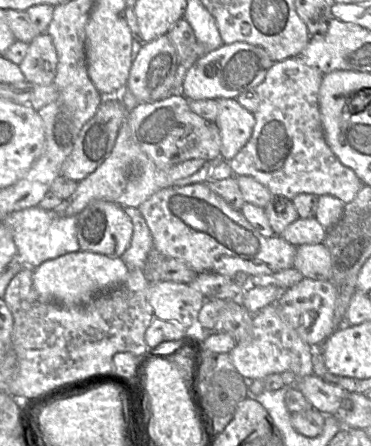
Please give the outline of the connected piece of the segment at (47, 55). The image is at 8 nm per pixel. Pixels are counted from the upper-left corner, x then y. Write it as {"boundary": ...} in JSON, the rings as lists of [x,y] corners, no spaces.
{"boundary":[[[41,33],[29,43],[28,52],[18,66],[25,81],[46,86],[53,83],[57,64],[57,51],[51,36]]]}

